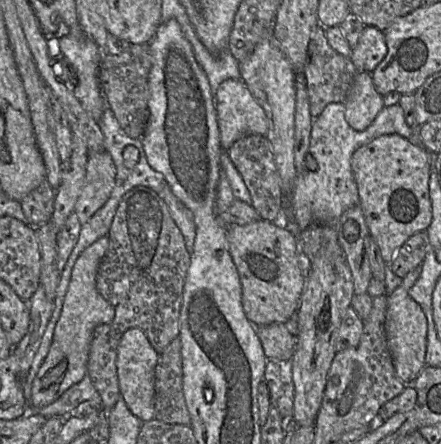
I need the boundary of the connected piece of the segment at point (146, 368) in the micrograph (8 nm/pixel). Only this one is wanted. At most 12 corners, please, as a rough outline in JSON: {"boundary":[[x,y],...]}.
{"boundary":[[139,328],[117,348],[120,395],[142,422],[154,418],[158,355]]}

